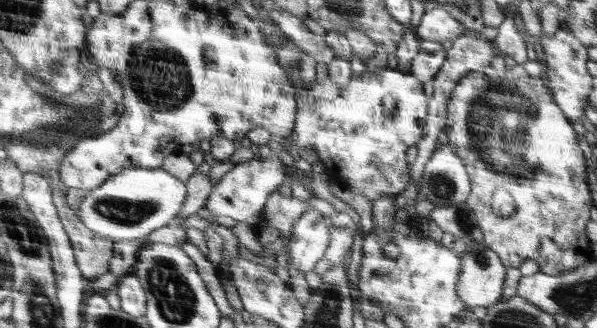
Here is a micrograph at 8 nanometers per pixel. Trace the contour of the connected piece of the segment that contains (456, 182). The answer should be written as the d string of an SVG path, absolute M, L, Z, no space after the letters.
M439 145L425 163L420 178L420 194L433 206L441 208L465 203L471 181L465 165L449 145Z

